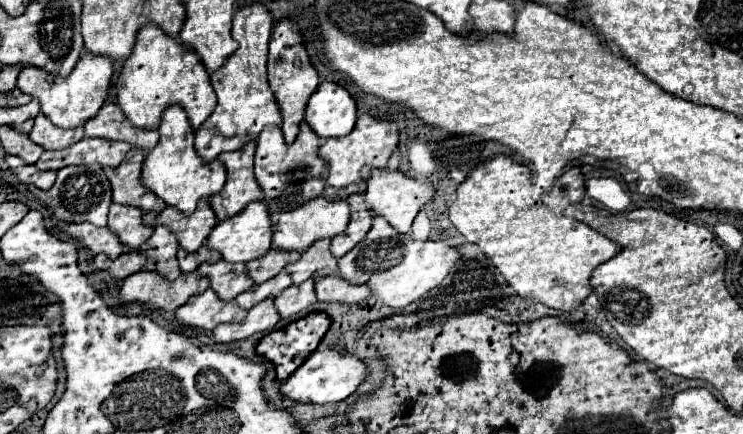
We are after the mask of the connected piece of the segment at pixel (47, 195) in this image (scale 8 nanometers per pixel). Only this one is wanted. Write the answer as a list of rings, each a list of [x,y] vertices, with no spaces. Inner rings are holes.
[[[67,166],[57,172],[57,180],[51,190],[43,192],[35,186],[29,186],[31,194],[39,198],[53,214],[57,220],[65,222],[91,222],[95,226],[105,226],[107,224],[107,212],[111,206],[111,184],[107,176],[103,174],[101,166]]]

